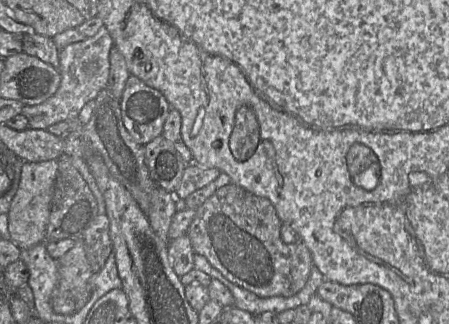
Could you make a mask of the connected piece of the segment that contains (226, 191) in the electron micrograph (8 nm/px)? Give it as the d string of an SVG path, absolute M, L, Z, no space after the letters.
M230 183L217 189L217 191L196 210L196 215L189 226L187 235L190 238L194 252L205 257L211 266L218 270L230 282L256 294L259 297L291 297L296 295L306 285L313 262L311 252L302 241L293 244L286 244L282 241L281 225L282 221L279 219L274 206L268 199L259 197L234 183Z

